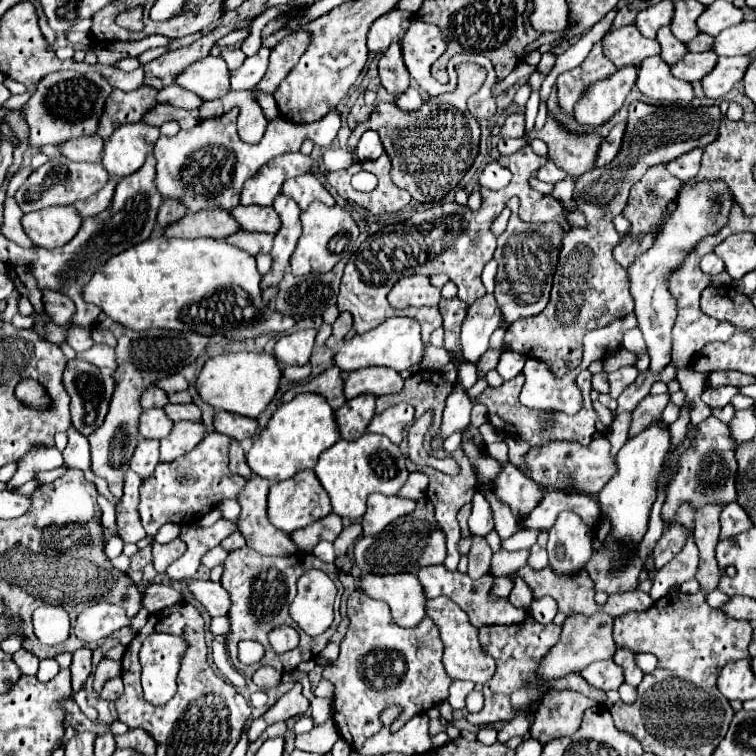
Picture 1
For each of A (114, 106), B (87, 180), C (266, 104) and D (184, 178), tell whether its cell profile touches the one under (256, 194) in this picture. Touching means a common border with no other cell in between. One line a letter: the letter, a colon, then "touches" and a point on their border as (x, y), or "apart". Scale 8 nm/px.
A: apart
B: apart
C: apart
D: touches (260, 168)

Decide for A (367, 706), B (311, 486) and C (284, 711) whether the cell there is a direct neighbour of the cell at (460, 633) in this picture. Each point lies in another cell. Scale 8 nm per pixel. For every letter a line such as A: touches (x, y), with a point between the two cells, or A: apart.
A: touches (442, 645)
B: apart
C: apart

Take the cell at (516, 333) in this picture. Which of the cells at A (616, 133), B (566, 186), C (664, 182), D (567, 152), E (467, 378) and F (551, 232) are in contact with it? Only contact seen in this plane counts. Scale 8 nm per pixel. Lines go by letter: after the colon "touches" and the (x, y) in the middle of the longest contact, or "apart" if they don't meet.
A: touches (617, 151)
B: touches (573, 189)
C: touches (637, 181)
D: touches (584, 172)
E: apart
F: touches (551, 285)

